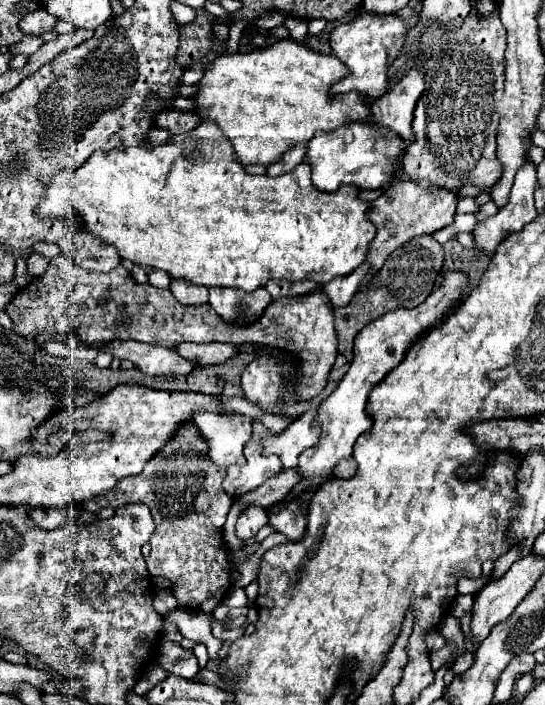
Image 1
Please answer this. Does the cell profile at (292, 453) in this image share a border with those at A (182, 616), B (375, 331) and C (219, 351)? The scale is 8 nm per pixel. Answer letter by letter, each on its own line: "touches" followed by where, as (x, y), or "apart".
A: apart
B: touches (316, 440)
C: apart

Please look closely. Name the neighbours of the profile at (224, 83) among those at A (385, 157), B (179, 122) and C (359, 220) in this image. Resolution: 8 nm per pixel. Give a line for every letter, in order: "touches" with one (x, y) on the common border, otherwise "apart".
A: touches (336, 128)
B: touches (198, 114)
C: touches (227, 138)

